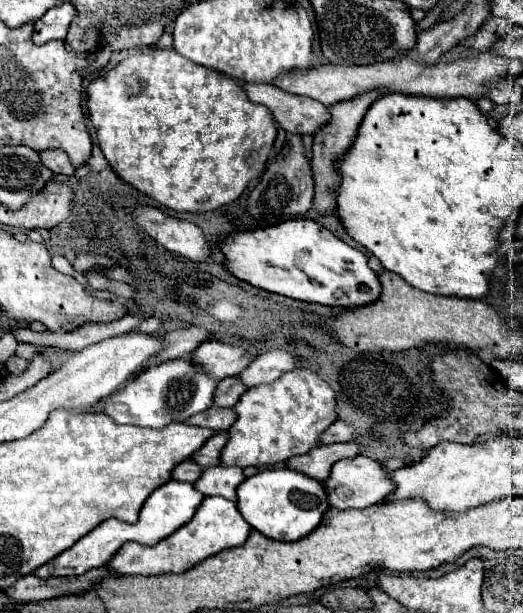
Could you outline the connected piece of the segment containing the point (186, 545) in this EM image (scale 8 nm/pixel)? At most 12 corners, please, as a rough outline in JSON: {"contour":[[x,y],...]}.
{"contour":[[206,496],[194,518],[150,548],[130,542],[120,576],[184,572],[244,544],[232,500]]}

